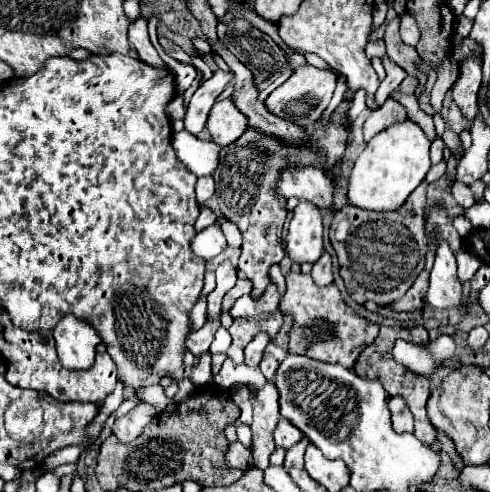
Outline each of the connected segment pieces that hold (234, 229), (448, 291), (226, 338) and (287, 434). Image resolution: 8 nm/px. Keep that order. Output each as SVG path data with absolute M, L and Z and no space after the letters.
M223 220L221 228L223 228L223 234L227 236L227 244L233 246L233 248L239 248L239 246L241 246L241 232L239 232L239 226L237 226L237 224L231 224L229 220Z
M443 240L437 246L435 264L431 268L429 276L429 292L427 302L437 310L447 310L451 306L463 304L461 294L461 282L457 278L457 260L455 252L451 252L451 246Z
M219 328L217 336L215 336L213 344L211 344L211 354L225 354L229 350L229 346L231 346L231 334L229 334L229 330Z
M279 420L279 424L277 424L277 428L275 428L275 444L279 446L279 448L291 448L291 446L295 446L301 438L303 438L303 434L299 432L299 428L295 428L291 422L287 422L287 420Z

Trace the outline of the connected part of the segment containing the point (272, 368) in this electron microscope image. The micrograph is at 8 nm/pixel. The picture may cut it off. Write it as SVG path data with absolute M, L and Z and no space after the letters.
M265 356L265 358L261 360L259 368L261 368L261 372L267 376L267 380L271 380L271 378L275 376L277 368L279 368L279 362L277 362L273 356Z

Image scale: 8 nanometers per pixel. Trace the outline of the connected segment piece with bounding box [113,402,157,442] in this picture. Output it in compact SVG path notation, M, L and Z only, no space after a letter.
M141 402L133 410L129 410L125 416L115 420L113 434L119 438L119 442L131 442L143 432L143 426L147 426L155 414L157 414L155 406Z

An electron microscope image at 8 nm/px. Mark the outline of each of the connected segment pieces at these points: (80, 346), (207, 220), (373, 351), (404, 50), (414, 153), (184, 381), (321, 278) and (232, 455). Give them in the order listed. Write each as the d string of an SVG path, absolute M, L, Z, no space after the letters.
M67 314L55 328L59 362L67 370L87 370L95 360L95 346L101 342L89 322Z
M201 206L201 212L199 212L199 218L197 218L197 224L195 224L195 230L199 232L199 230L203 230L203 228L207 228L207 226L211 226L211 224L215 224L219 220L219 216L211 210L211 208L207 208L207 206Z
M381 326L381 332L377 336L377 340L367 346L361 354L359 354L359 360L355 364L355 374L363 376L363 378L377 378L383 382L385 390L389 394L397 394L397 396L403 396L409 410L413 412L415 416L415 436L425 442L425 444L433 444L435 442L435 430L427 418L427 410L425 410L425 404L427 404L427 398L429 398L429 392L431 392L431 384L429 384L429 378L425 376L417 376L413 372L409 372L407 368L403 368L401 364L397 364L393 358L391 358L391 348L395 344L397 338L403 338L403 340L413 340L413 342L425 342L427 340L427 330L423 326L415 326L415 328L401 328L401 326Z
M395 16L395 18L389 22L387 30L385 30L387 56L389 56L397 66L401 66L407 74L413 74L413 76L419 78L419 82L421 82L421 86L419 86L419 90L417 90L417 96L419 96L419 94L423 92L423 88L425 88L425 80L427 80L427 78L417 72L415 64L419 62L419 54L417 54L417 50L415 50L413 46L403 44L403 40L401 40L401 36L399 36L399 24L401 24L401 18Z
M403 120L391 124L383 132L375 134L371 142L367 142L365 150L357 158L351 178L349 178L349 202L353 206L365 210L395 210L399 208L407 196L425 180L431 160L429 160L431 140L423 132L423 128L413 120Z
M181 378L177 384L179 384L179 390L173 400L179 404L179 400L187 400L187 396L191 396L191 392L195 392L195 384L189 378Z
M323 252L323 256L313 264L311 276L317 286L327 286L333 282L333 272L331 272L331 254Z
M237 440L237 442L231 442L231 444L229 444L225 462L227 462L229 468L247 470L247 468L253 466L253 456L251 456L251 450L249 450L247 446L243 446L243 444Z

